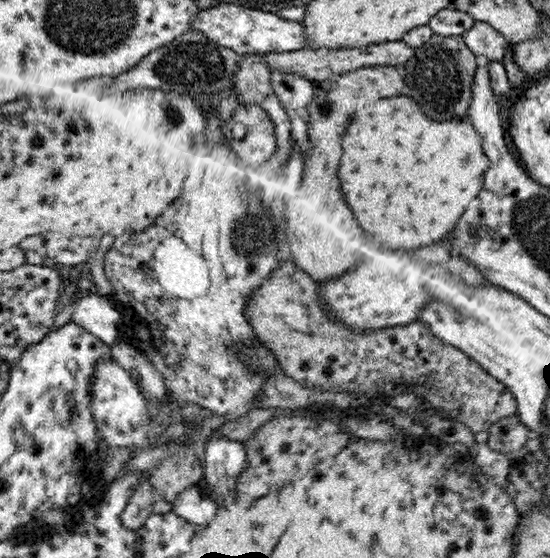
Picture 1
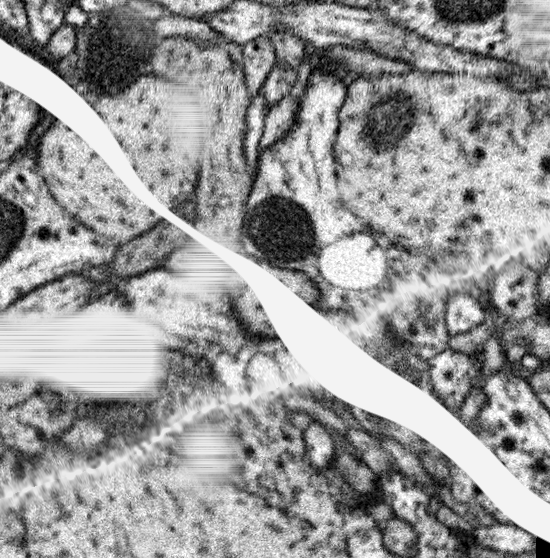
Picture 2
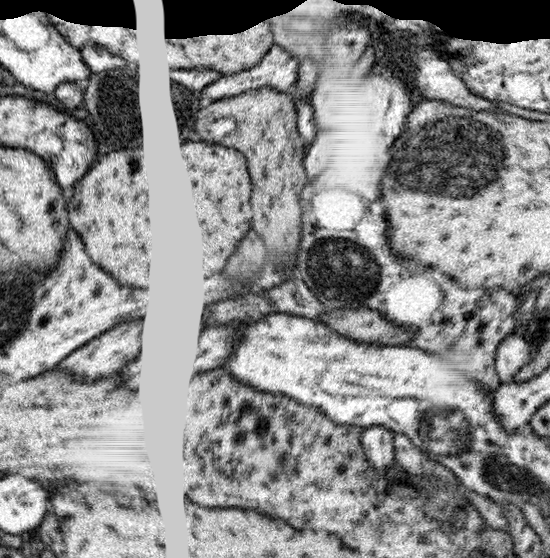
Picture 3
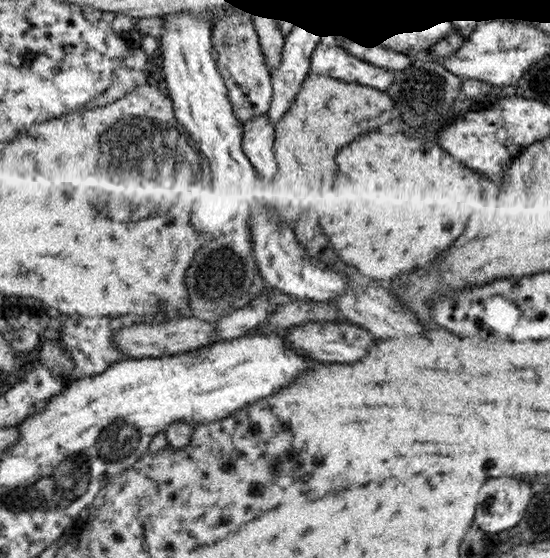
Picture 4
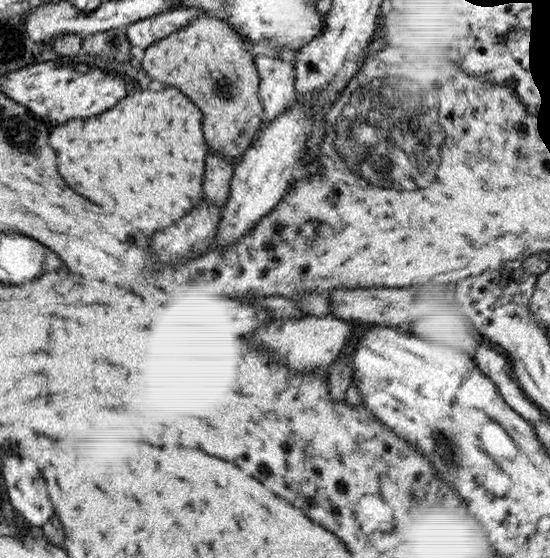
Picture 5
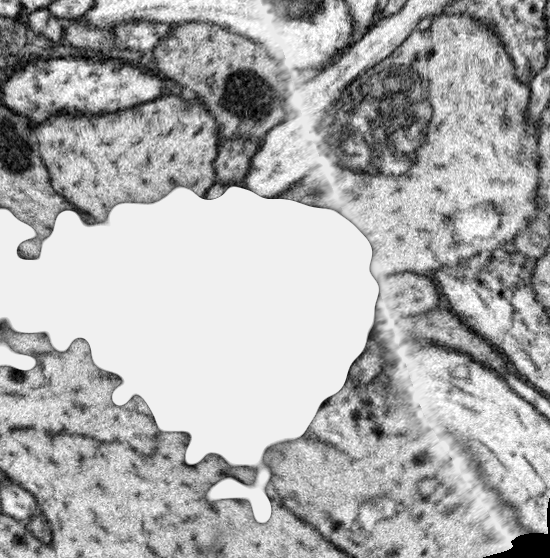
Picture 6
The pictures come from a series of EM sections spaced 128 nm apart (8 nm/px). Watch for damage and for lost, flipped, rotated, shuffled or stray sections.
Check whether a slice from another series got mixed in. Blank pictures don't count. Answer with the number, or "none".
none

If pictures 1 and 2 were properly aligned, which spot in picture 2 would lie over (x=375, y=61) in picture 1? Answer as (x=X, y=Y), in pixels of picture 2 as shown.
(x=180, y=41)

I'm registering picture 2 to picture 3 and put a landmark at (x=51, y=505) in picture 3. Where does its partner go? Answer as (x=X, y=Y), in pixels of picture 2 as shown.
(x=11, y=457)

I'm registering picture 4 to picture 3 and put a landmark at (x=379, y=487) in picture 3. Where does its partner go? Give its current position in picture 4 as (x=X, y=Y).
(x=173, y=491)

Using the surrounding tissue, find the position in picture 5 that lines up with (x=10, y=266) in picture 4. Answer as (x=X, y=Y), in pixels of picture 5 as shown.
(x=512, y=240)

